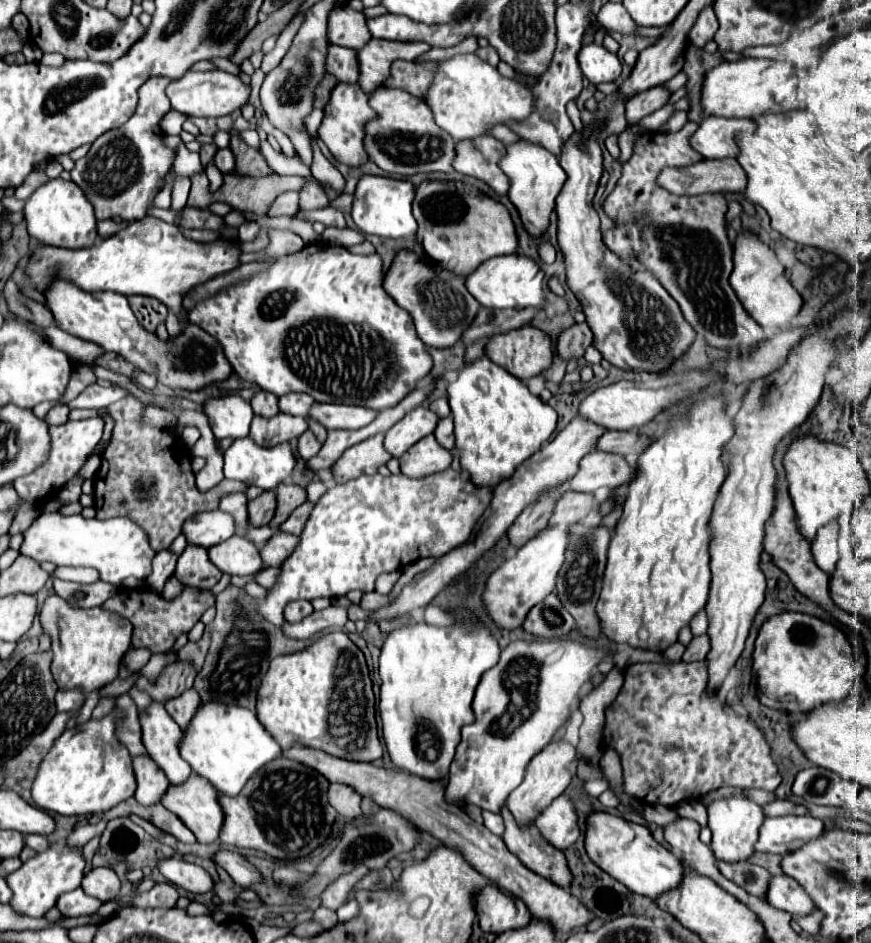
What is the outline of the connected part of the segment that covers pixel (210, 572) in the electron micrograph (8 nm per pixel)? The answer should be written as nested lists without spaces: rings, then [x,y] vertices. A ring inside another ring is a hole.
[[[188,544],[178,558],[174,576],[192,588],[212,588],[222,578],[222,572],[212,564],[206,548]]]

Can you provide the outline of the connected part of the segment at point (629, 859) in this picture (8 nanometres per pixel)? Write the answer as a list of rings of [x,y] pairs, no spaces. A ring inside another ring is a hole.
[[[594,812],[586,822],[586,852],[604,872],[626,884],[632,892],[658,900],[662,894],[682,886],[686,870],[682,862],[658,844],[646,826],[628,822],[620,816],[606,812]]]

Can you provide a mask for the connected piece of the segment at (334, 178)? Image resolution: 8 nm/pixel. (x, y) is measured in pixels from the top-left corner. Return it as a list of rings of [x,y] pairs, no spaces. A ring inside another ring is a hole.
[[[316,144],[312,146],[312,150],[314,150],[312,176],[314,176],[316,180],[320,180],[324,186],[328,186],[328,188],[336,190],[338,194],[342,194],[344,188],[346,188],[346,178],[338,172],[338,168],[334,168],[334,164],[332,164],[330,160],[322,158],[320,150],[316,150]]]

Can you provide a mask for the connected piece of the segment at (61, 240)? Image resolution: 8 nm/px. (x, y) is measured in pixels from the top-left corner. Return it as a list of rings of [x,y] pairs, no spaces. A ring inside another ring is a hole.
[[[62,178],[48,180],[46,184],[34,190],[34,194],[26,200],[24,220],[28,226],[28,234],[42,244],[84,248],[86,244],[92,244],[98,238],[92,204],[74,182],[66,182]]]

